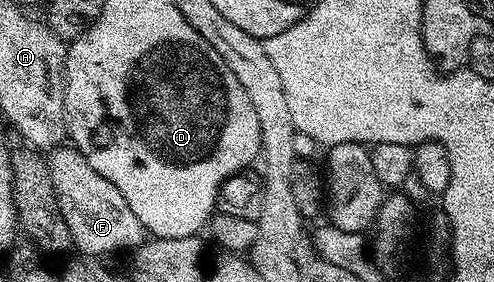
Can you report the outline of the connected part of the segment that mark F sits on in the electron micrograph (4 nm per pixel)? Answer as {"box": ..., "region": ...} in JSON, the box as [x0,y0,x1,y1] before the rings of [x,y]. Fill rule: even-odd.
{"box":[47,143,146,258],"region":[[[66,143],[50,149],[47,160],[59,211],[63,219],[67,219],[69,240],[77,253],[104,258],[105,253],[117,253],[120,249],[133,251],[146,242],[143,223],[139,223],[135,211],[127,207],[127,199],[119,195],[119,187],[103,179],[103,175],[99,175],[99,171],[87,163],[87,159],[76,147]]]}

